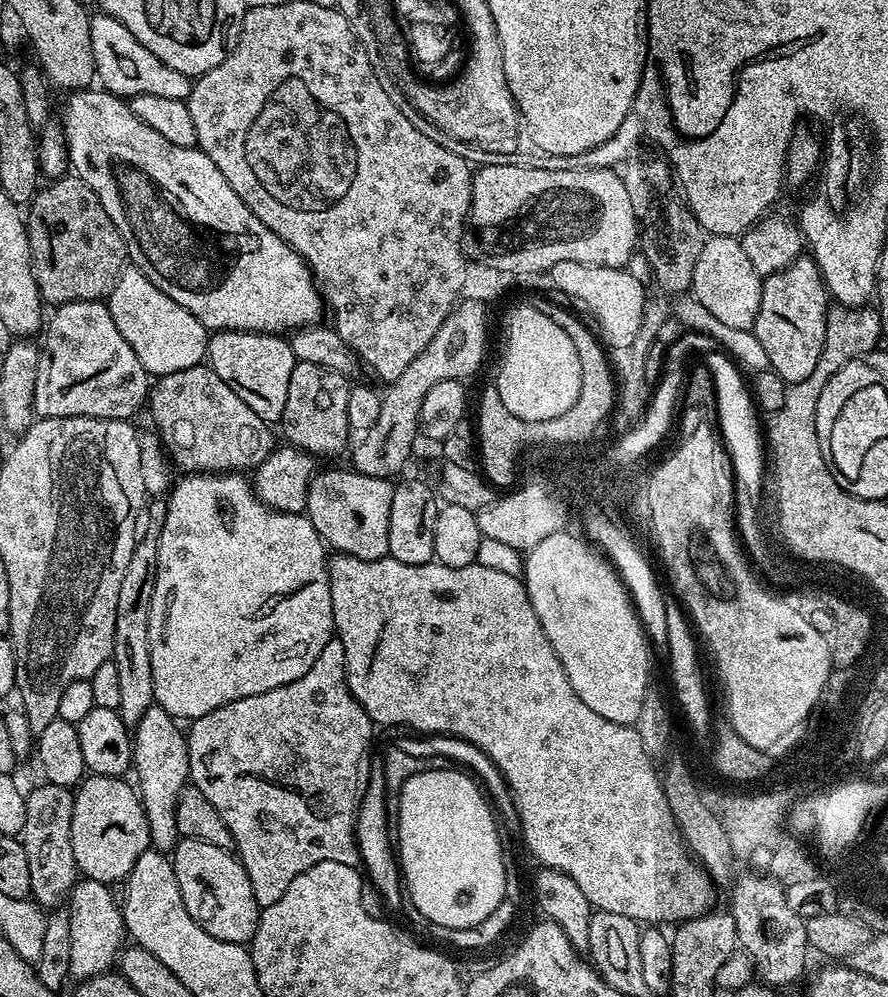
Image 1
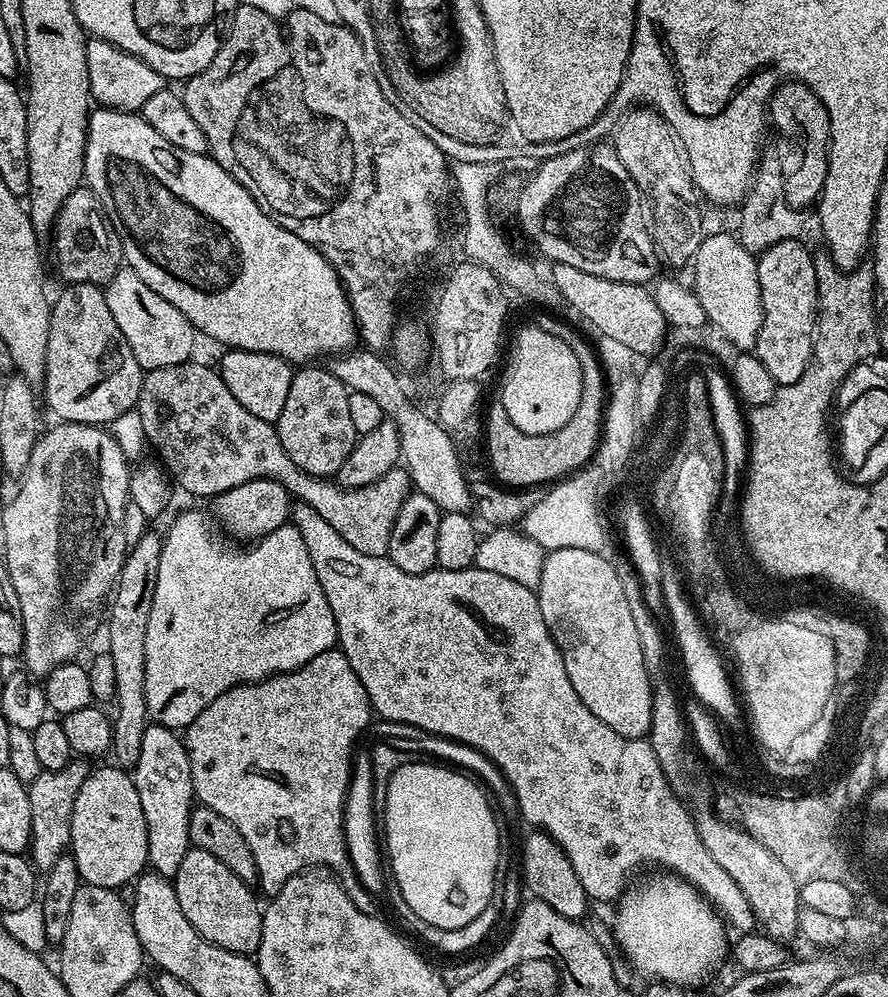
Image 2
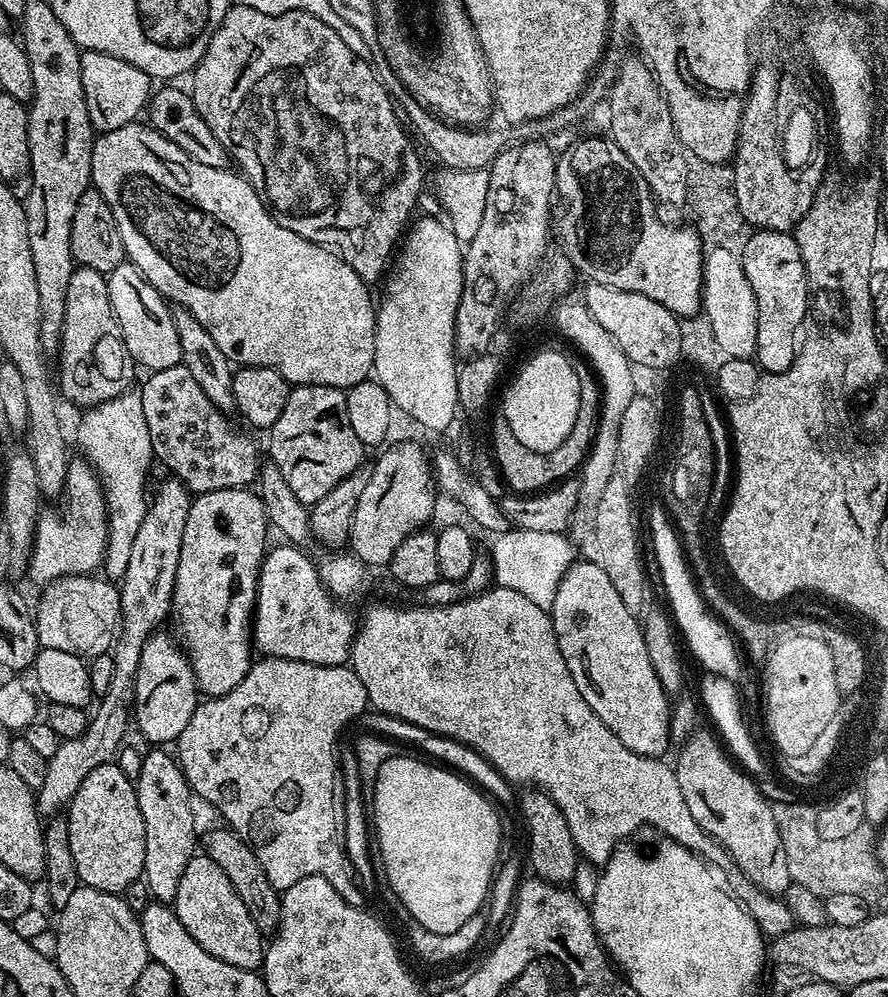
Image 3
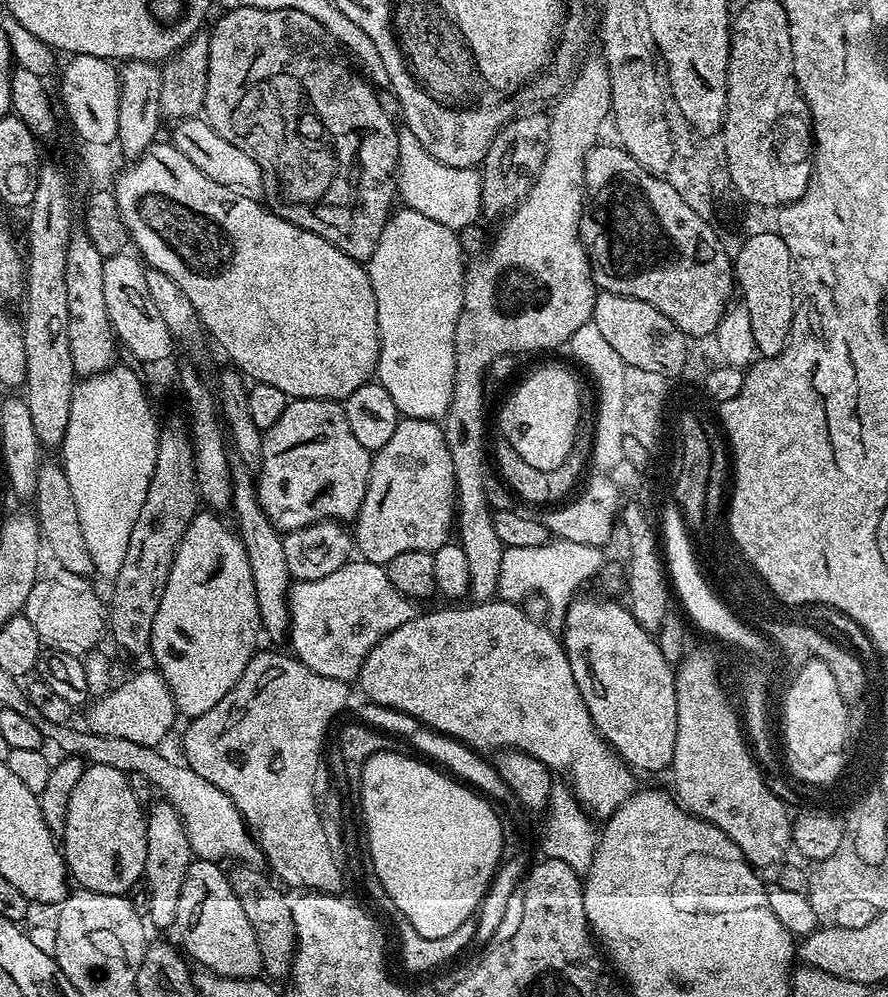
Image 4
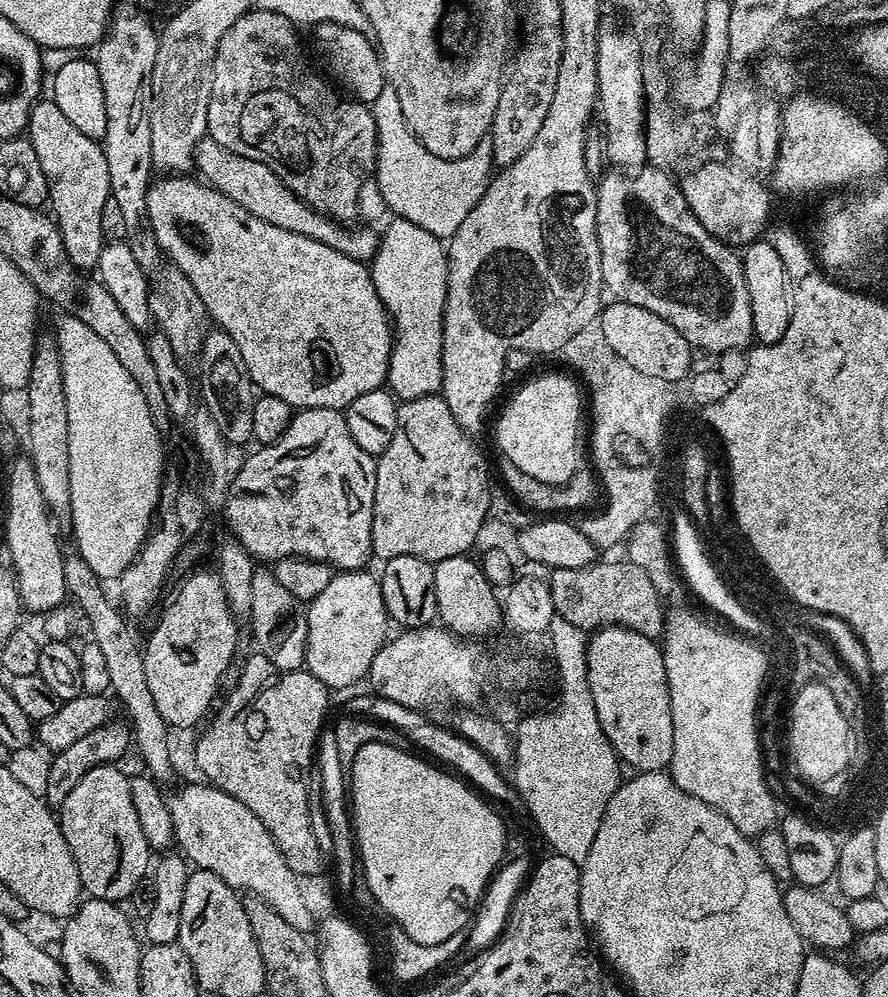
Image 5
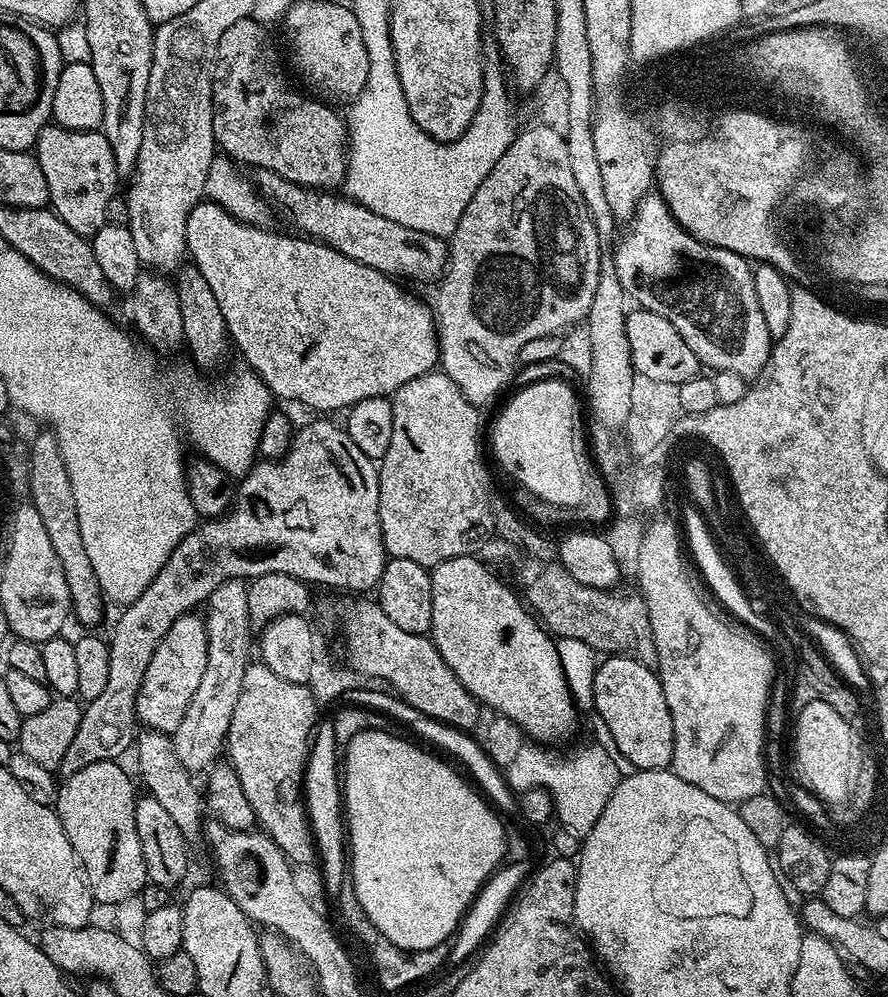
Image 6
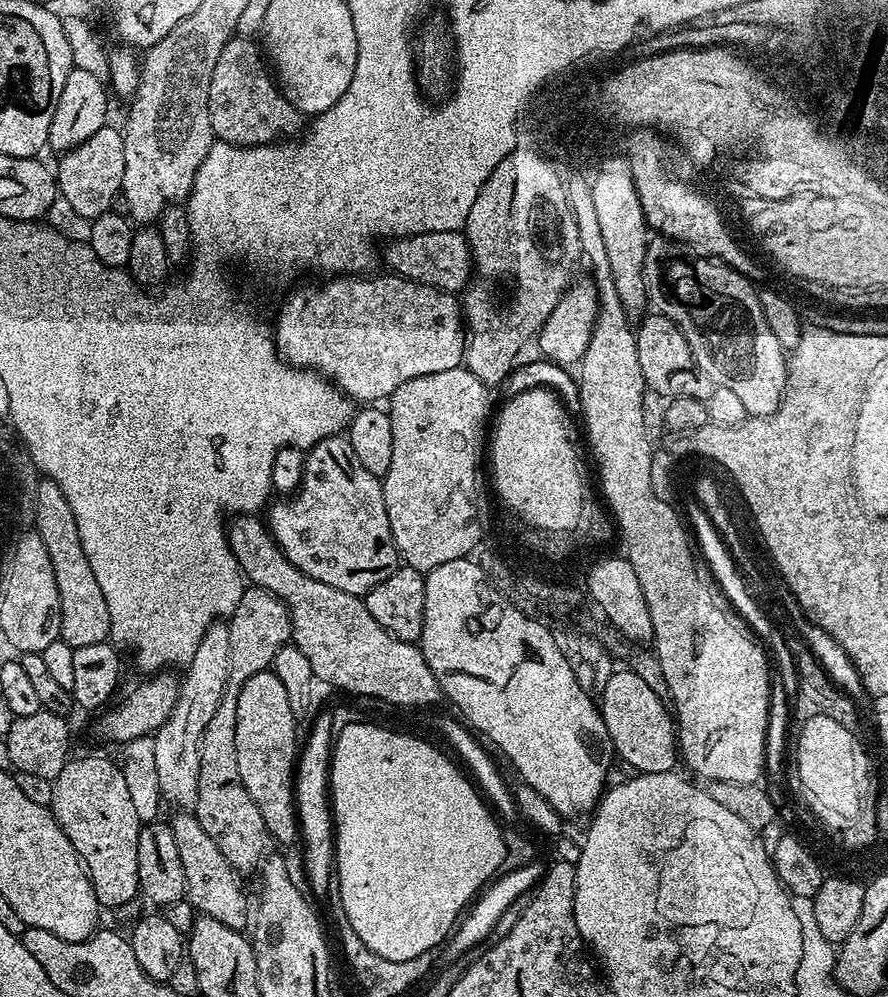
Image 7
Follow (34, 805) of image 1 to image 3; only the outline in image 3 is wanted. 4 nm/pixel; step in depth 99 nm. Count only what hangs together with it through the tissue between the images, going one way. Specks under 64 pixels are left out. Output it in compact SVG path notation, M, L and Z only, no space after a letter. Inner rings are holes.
M167 478L168 480L164 480L160 485L156 488L156 493L151 493L150 499L147 501L144 517L142 518L142 524L138 526L138 532L134 534L134 546L130 546L130 560L126 562L126 570L124 571L124 575L120 577L118 581L118 587L120 592L120 613L119 613L119 621L118 621L118 631L115 633L114 643L110 649L110 655L112 657L112 677L110 678L110 686L106 686L106 690L104 692L99 693L96 705L95 712L91 713L89 717L89 722L87 726L87 730L85 730L82 734L78 736L78 738L68 739L61 741L59 747L56 748L54 754L50 757L47 764L46 776L43 778L42 786L36 790L36 802L37 802L37 811L40 812L41 815L44 816L52 816L57 812L56 810L60 809L60 811L67 807L67 804L73 798L73 794L77 792L78 786L81 785L83 778L90 774L91 770L96 769L98 766L106 763L111 763L113 758L117 755L121 744L125 741L124 736L126 734L126 728L130 726L130 721L132 718L132 710L131 706L133 701L136 698L136 671L138 670L138 662L142 658L142 650L144 649L144 643L148 641L149 638L154 635L157 631L157 628L160 619L165 615L166 617L169 615L171 601L172 601L172 586L176 581L176 566L178 562L178 554L180 553L180 546L182 544L182 530L186 530L186 514L188 513L188 506L190 503L190 493L187 488L184 487L183 484L180 483L179 480L175 478Z

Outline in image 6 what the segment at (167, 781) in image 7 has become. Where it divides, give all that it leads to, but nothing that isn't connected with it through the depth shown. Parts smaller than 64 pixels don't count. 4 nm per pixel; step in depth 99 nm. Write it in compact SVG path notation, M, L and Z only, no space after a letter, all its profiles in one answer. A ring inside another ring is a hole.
M224 580L222 586L210 594L207 608L208 616L203 617L208 635L206 674L202 674L202 682L198 682L198 690L194 690L194 698L190 698L190 706L186 706L186 718L182 718L178 730L170 736L179 761L191 774L207 773L217 763L216 755L225 751L230 718L234 718L234 705L238 702L238 694L242 694L242 674L246 674L250 663L248 647L254 644L245 581Z

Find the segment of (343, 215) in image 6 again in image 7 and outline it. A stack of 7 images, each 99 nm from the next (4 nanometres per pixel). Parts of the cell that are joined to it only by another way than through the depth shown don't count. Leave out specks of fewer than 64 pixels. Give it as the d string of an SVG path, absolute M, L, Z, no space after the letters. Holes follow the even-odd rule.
M463 231L459 232L419 232L413 236L401 236L387 241L384 260L397 276L404 276L419 284L433 284L441 292L459 293L467 288L474 275L472 251Z

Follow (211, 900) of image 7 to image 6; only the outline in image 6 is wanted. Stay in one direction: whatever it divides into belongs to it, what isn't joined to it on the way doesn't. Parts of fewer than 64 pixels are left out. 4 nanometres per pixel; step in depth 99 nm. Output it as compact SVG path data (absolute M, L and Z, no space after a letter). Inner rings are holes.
M141 729L134 741L134 753L147 793L156 798L158 803L173 817L173 821L180 827L184 837L193 840L201 835L204 817L204 798L200 789L192 782L191 773L185 770L174 750L171 737L167 733L156 732L152 729Z

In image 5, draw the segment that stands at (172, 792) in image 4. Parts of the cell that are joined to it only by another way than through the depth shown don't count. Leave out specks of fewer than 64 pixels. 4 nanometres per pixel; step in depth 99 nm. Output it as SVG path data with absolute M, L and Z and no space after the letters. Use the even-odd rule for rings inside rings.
M207 782L203 784L185 783L181 788L181 792L176 792L173 796L169 795L167 801L170 816L173 818L175 847L179 849L189 865L195 866L202 872L218 874L218 878L222 878L222 882L226 882L230 887L249 896L257 896L267 902L278 914L286 918L291 926L308 930L308 927L314 924L314 917L308 907L305 907L301 892L298 891L299 876L294 870L290 870L290 866L286 866L286 858L282 858L282 850L278 850L274 838L270 838L270 830L262 826L258 814L253 814L248 807L242 806L238 798L226 794L220 788L213 788Z

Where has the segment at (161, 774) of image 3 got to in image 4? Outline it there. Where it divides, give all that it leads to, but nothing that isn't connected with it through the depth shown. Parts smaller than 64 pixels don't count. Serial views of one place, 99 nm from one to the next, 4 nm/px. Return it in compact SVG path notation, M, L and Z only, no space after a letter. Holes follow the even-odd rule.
M163 798L157 799L147 809L146 819L146 866L142 879L150 886L150 914L147 919L151 927L153 924L156 928L171 929L178 918L178 894L182 894L186 870L190 870L194 859L190 838L186 838L186 830L178 810L174 810L174 806Z

